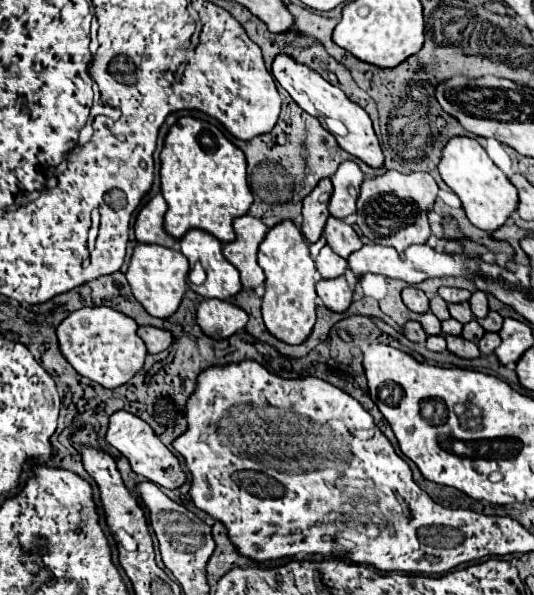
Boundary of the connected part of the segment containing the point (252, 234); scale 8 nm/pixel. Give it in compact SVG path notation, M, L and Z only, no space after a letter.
M244 214L242 218L234 220L234 232L236 232L236 240L230 244L224 244L224 250L222 250L226 260L238 268L244 288L262 286L264 270L258 266L256 252L268 232L266 224L250 214Z

